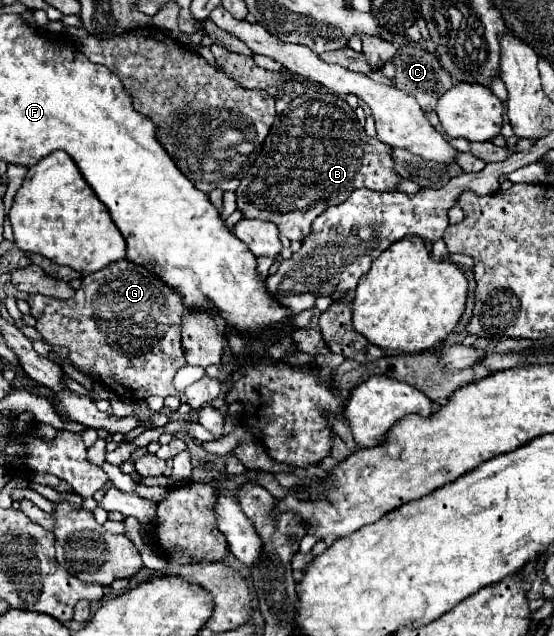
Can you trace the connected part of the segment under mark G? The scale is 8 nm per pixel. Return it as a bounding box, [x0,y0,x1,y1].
[28,259,186,399]

